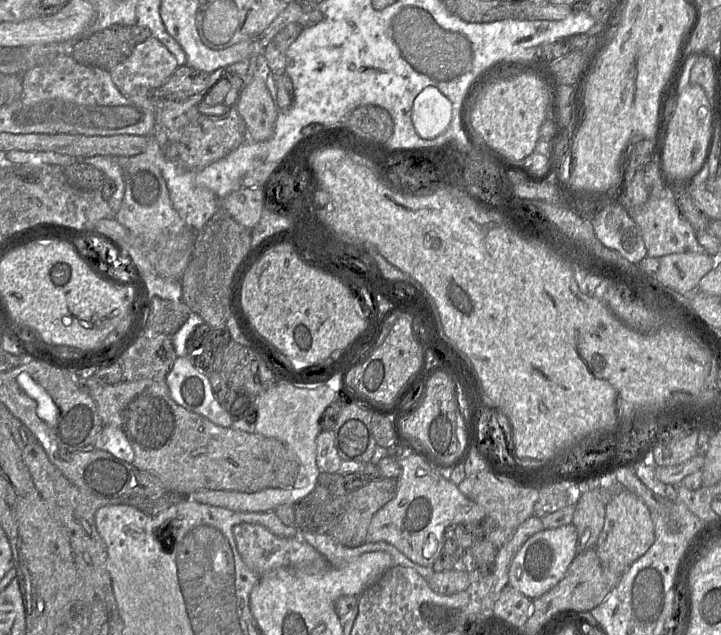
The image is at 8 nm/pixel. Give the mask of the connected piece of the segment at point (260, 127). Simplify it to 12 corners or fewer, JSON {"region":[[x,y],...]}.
{"region":[[263,54],[235,110],[247,139],[274,133],[278,107],[266,86]]}

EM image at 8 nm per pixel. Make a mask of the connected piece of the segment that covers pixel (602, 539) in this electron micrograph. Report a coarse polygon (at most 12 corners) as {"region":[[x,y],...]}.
{"region":[[622,490],[605,506],[595,550],[623,575],[654,542],[650,510]]}

